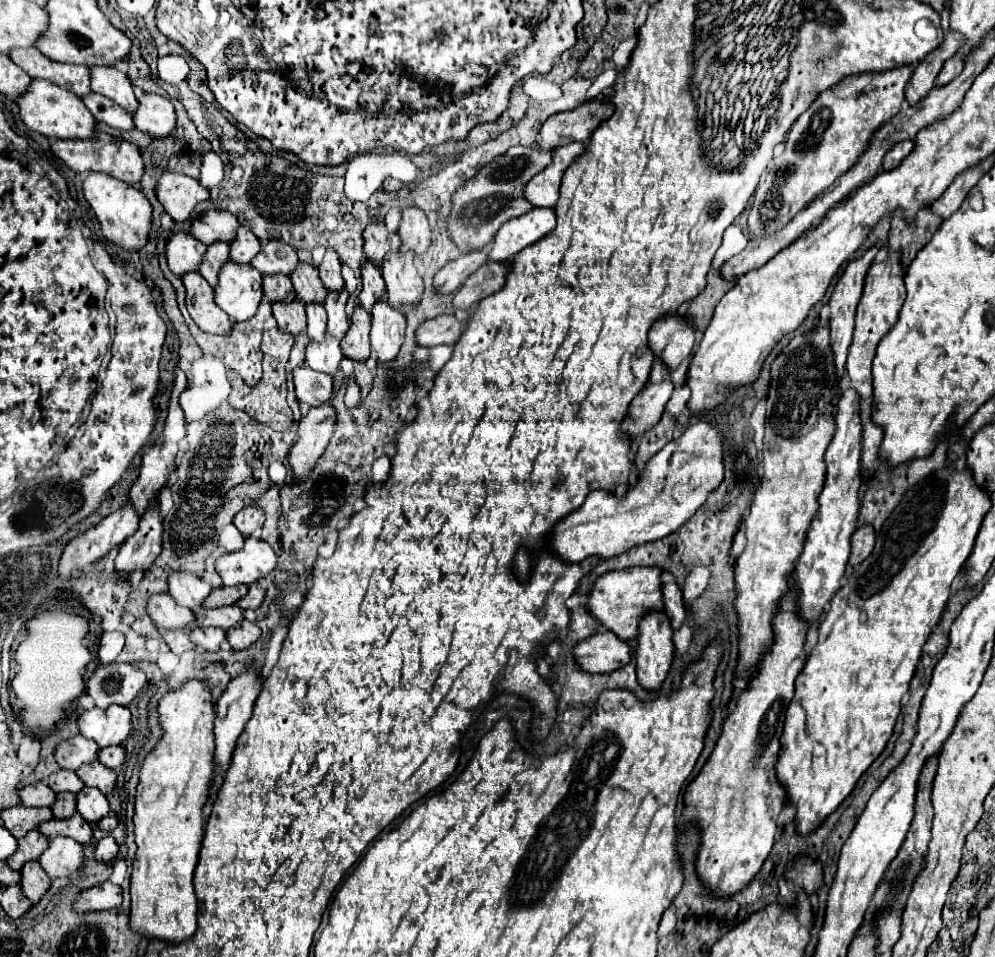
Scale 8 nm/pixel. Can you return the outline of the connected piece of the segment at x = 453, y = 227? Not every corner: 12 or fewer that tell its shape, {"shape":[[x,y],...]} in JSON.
{"shape":[[512,147],[456,189],[448,237],[484,249],[532,209],[526,183],[552,151]]}

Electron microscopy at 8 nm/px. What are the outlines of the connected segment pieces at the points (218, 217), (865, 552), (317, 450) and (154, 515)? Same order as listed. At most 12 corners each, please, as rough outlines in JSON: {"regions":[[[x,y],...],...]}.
{"regions":[[[210,209],[192,221],[190,231],[202,243],[230,241],[238,219]],[[874,527],[854,531],[850,565],[860,565],[874,549]],[[332,403],[310,407],[290,451],[294,477],[308,475],[336,423]],[[154,503],[120,545],[116,569],[130,577],[160,555],[162,517]]]}

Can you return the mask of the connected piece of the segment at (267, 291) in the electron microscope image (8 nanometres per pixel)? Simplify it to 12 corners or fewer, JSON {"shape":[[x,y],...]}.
{"shape":[[262,275],[270,301],[294,299],[288,275]]}

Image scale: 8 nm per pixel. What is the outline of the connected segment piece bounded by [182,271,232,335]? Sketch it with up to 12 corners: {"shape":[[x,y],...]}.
{"shape":[[196,271],[182,275],[194,323],[224,335],[232,321],[216,307],[212,287]]}

